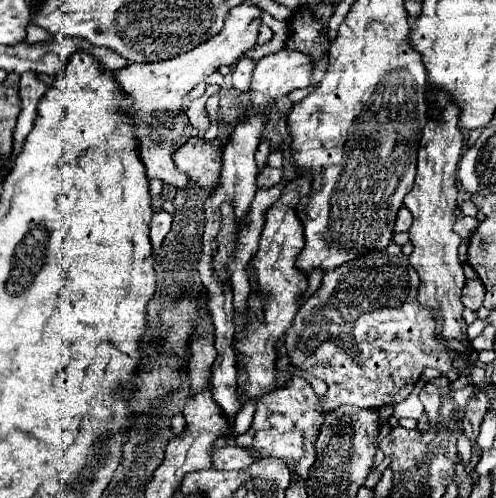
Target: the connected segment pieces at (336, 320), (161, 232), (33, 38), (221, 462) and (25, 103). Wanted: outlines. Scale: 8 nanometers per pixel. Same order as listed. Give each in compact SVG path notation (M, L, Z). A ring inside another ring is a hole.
M395 241L381 251L365 253L353 261L347 261L335 271L325 271L319 289L301 305L301 311L297 311L293 319L293 327L285 331L283 339L293 365L327 383L329 391L321 397L325 409L339 409L343 405L357 405L363 409L397 405L411 395L423 369L435 367L441 373L447 373L453 369L454 353L464 356L473 349L471 343L465 346L452 340L450 352L433 337L433 315L415 299L417 287L419 275L403 255L401 245Z
M163 209L153 215L153 219L151 219L151 243L153 243L153 249L161 247L161 241L165 239L165 235L171 229L171 219L173 217Z
M29 25L27 27L27 39L25 43L27 45L35 45L35 43L49 43L53 37L47 35L47 31L43 31L41 27L35 27L35 25Z
M227 445L223 449L213 449L213 467L215 469L245 469L253 463L251 453L247 453L247 449L235 447L235 445Z
M23 73L21 75L21 83L19 83L19 97L21 97L21 113L17 119L17 127L15 127L15 151L11 153L11 159L15 159L21 151L21 145L25 141L25 137L29 135L29 131L33 129L33 121L37 115L37 103L41 101L41 97L45 95L47 87L37 79L35 73Z

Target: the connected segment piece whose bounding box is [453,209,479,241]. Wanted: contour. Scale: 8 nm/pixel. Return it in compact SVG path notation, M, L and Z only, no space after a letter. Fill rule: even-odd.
M459 209L455 211L455 215L457 215L457 221L455 221L455 233L461 237L461 239L465 239L465 241L469 241L471 239L471 235L473 235L473 231L475 231L475 227L479 225L477 223L477 219L473 219L473 217L467 217L467 215L463 215Z

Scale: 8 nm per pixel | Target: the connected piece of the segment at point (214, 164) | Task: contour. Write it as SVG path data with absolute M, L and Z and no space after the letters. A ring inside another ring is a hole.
M191 137L183 147L179 147L179 151L175 151L173 161L179 171L187 173L201 187L211 187L219 181L221 171L219 141L207 143L199 137Z

